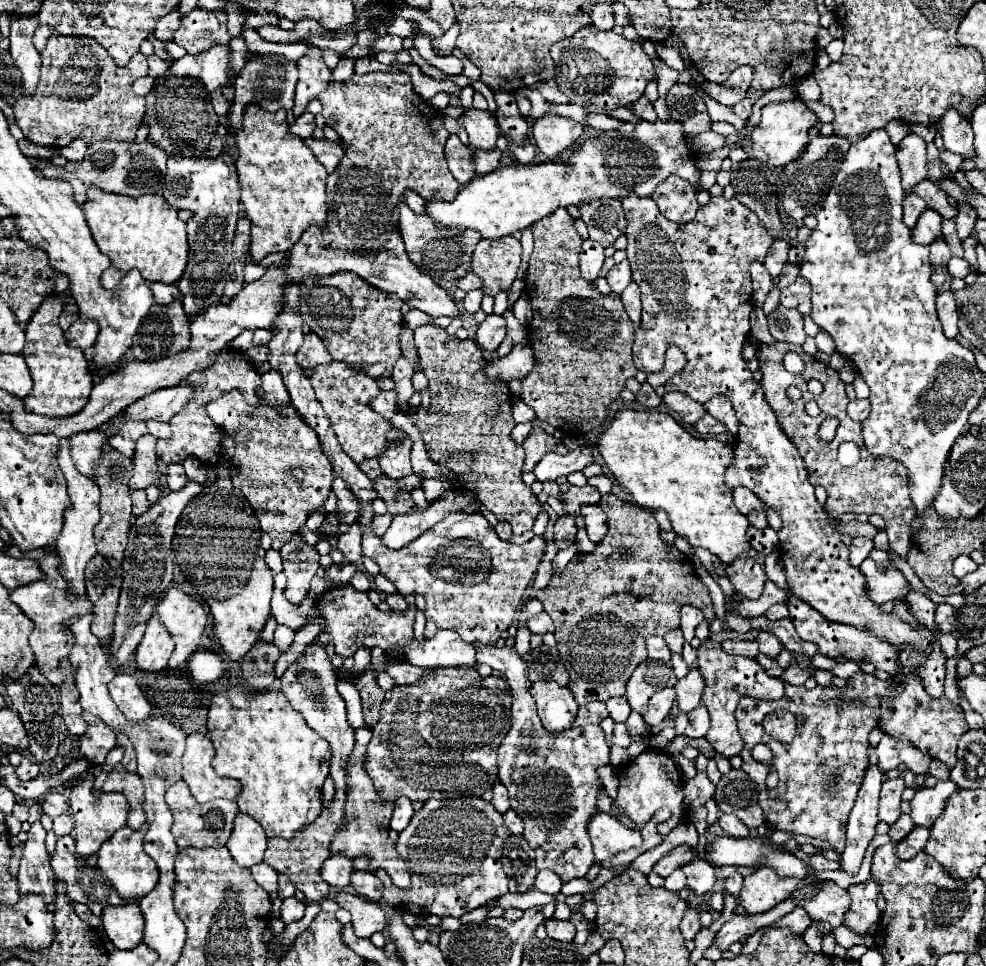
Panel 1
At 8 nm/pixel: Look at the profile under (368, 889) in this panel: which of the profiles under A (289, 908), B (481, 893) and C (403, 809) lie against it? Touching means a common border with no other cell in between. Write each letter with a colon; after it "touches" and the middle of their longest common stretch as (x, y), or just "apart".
A: apart
B: touches (382, 885)
C: apart

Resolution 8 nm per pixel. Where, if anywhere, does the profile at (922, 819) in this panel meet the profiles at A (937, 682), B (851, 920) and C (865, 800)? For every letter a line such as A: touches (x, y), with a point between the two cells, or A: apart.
A: apart
B: apart
C: apart

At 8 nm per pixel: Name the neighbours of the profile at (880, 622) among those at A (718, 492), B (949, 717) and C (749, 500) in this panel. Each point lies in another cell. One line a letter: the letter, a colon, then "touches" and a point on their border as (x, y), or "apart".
A: touches (727, 467)
B: touches (914, 649)
C: touches (753, 492)

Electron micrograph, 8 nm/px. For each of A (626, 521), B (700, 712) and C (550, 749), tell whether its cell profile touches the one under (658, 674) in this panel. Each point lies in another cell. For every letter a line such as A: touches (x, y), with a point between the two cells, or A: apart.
A: touches (631, 675)
B: apart
C: apart

